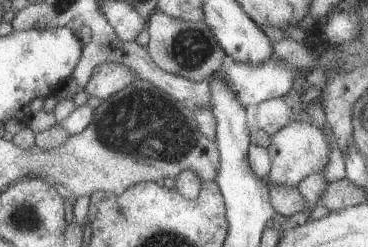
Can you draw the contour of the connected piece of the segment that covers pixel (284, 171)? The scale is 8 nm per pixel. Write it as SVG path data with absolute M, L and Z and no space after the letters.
M291 120L287 126L279 128L275 134L269 135L269 144L266 148L270 170L265 178L267 183L296 186L303 178L322 172L327 164L329 154L329 140L325 134L313 123L302 123Z

